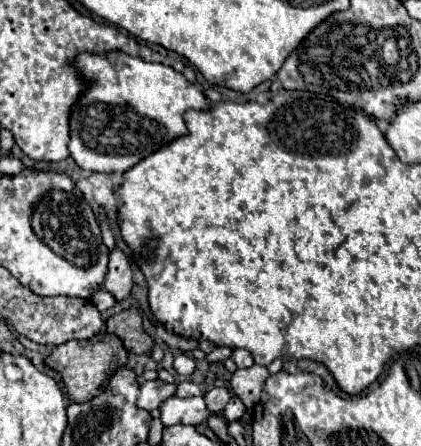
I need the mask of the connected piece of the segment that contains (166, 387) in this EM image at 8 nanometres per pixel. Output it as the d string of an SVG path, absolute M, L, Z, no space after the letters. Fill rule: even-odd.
M153 380L153 382L141 382L139 390L141 394L137 398L137 406L143 410L155 410L161 406L161 402L165 402L169 396L175 394L175 384Z

